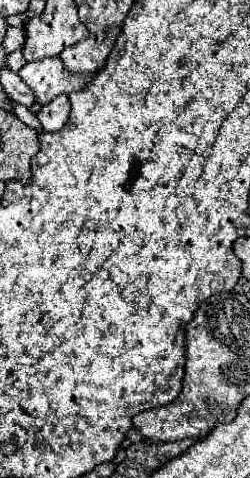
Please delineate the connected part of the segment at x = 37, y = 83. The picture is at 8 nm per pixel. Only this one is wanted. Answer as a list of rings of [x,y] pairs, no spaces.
[[[44,58],[20,68],[18,76],[32,88],[36,102],[42,106],[52,102],[58,94],[70,94],[82,90],[96,72],[68,72],[64,62],[56,58]]]

